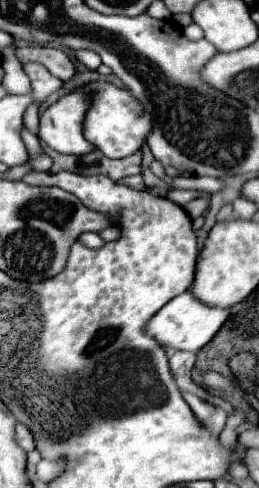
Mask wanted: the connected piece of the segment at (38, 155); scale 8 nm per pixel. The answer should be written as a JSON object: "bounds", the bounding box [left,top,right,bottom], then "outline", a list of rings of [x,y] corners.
{"bounds":[21,131,53,171],"outline":[[[23,131],[21,137],[23,137],[23,143],[25,143],[27,151],[29,151],[27,163],[31,165],[31,169],[33,169],[33,171],[51,171],[53,159],[41,149],[39,139],[37,139],[33,133],[29,133],[29,131]]]}

